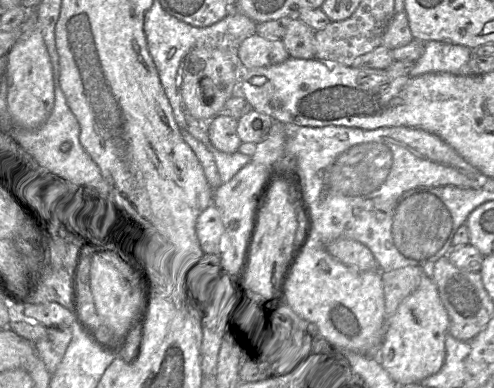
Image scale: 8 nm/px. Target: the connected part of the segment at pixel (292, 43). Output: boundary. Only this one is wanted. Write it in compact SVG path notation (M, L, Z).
M291 18L282 38L289 56L298 59L315 58L315 31L298 18Z

